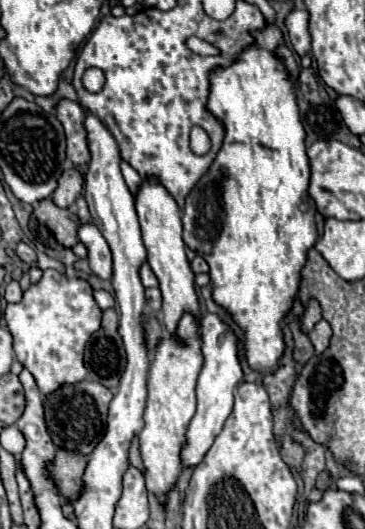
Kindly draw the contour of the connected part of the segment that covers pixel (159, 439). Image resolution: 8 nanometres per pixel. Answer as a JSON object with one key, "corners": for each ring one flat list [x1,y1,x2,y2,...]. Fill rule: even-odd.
{"corners":[[183,316,177,326,177,336,187,344,181,346,173,338,161,340,155,352,155,360,151,362,149,382,147,382,147,406,145,406,145,426,139,432,139,450,145,466,147,490,157,498,161,506,165,506,169,492,177,486,177,480,183,472,181,450,185,448,185,434,189,422,195,414,195,384,203,366,201,344,197,336,197,322,191,316]]}

